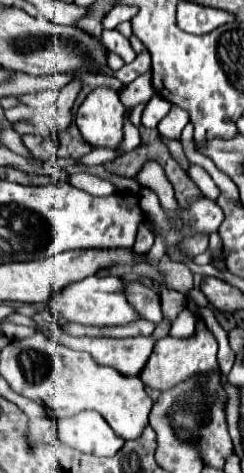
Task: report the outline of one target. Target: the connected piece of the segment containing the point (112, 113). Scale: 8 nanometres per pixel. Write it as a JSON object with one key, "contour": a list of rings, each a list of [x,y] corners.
{"contour":[[[99,86],[91,90],[79,106],[75,124],[91,146],[117,148],[123,140],[123,112],[125,106],[119,100],[119,92]]]}

